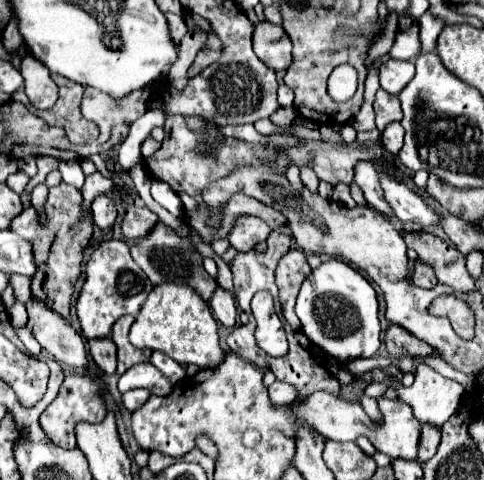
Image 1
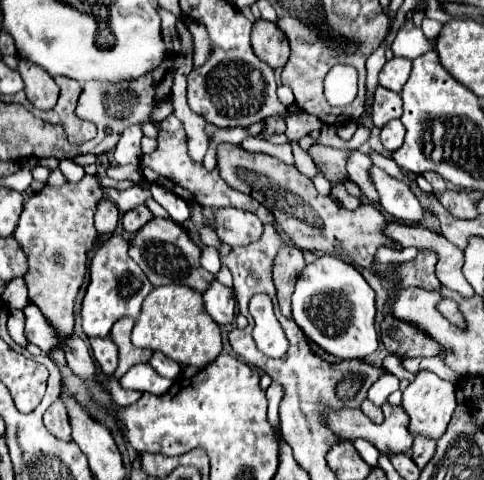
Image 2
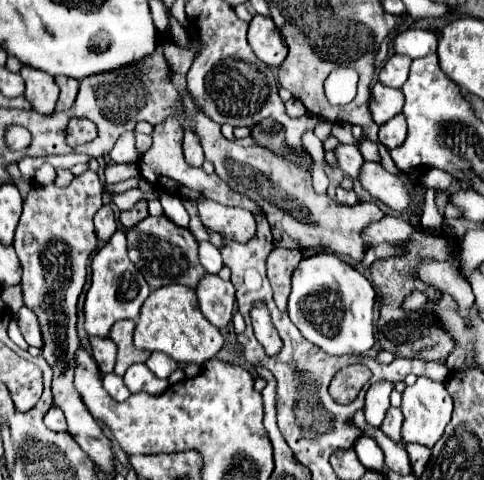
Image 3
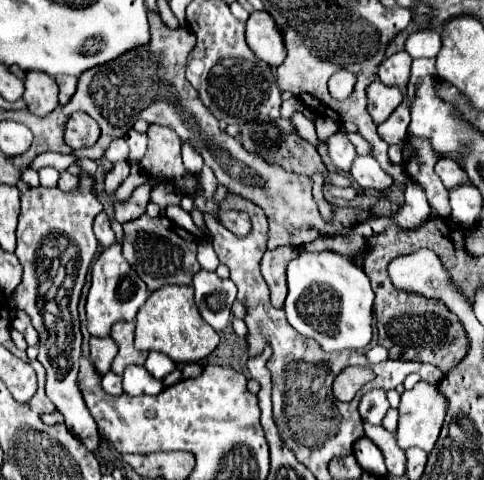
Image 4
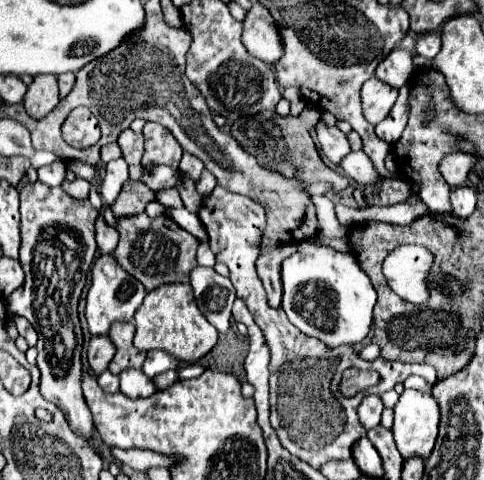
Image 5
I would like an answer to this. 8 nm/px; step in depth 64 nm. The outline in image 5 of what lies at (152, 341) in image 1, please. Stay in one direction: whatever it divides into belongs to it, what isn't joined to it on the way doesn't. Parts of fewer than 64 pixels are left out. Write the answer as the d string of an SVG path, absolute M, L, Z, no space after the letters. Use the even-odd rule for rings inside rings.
M164 284L146 294L144 304L134 316L136 336L134 346L138 350L164 350L180 362L196 362L206 356L218 342L218 330L200 314L190 284Z

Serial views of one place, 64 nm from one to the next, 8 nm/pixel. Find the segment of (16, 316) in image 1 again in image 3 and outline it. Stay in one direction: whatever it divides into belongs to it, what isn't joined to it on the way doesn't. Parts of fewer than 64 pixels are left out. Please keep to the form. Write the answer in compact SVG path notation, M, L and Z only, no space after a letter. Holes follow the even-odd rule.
M12 318L10 320L10 324L8 324L8 336L10 336L10 340L16 344L16 346L20 346L20 348L28 348L28 342L24 340L24 336L22 336L22 332L20 332L20 328L18 328L18 322L16 322L16 318Z

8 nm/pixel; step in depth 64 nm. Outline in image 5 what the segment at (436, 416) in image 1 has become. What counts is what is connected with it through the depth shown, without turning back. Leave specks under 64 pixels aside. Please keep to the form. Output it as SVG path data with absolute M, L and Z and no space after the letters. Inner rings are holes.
M404 390L396 408L394 408L394 440L404 458L410 456L424 456L428 458L436 436L438 436L438 422L440 422L440 406L432 392L420 392L420 390Z

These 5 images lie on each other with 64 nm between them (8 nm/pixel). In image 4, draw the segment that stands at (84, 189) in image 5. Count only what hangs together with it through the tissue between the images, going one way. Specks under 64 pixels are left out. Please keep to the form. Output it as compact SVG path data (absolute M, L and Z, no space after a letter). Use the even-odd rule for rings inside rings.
M64 170L64 172L60 174L58 188L60 188L60 190L64 190L64 192L68 192L70 188L74 190L76 186L78 186L78 176L74 176L74 174L70 174L70 172L66 172L66 170Z

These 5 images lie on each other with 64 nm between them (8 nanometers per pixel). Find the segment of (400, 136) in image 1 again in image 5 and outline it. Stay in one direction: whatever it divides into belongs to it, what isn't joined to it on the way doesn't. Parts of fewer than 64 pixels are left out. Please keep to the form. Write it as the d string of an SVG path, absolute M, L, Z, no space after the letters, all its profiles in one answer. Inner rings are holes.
M410 86L400 88L400 96L398 96L398 102L394 104L392 112L388 114L388 118L384 122L380 122L376 126L378 138L382 138L388 144L394 144L396 140L400 140L400 136L402 136L402 132L406 128L406 122L408 122L408 104L410 104L408 96L410 96Z

